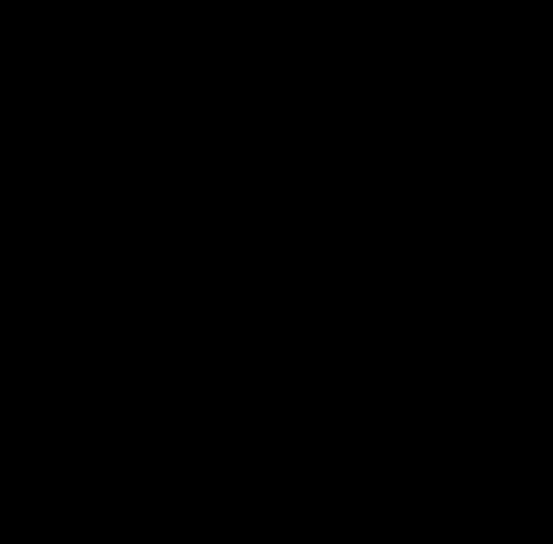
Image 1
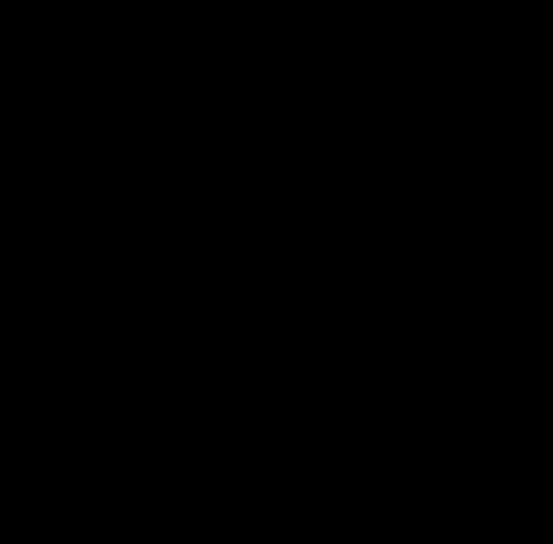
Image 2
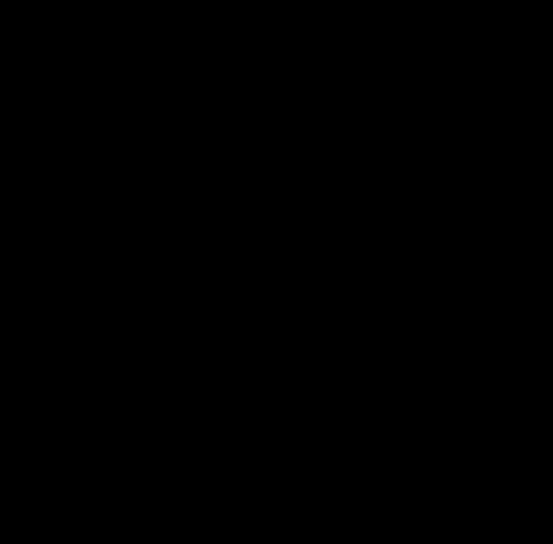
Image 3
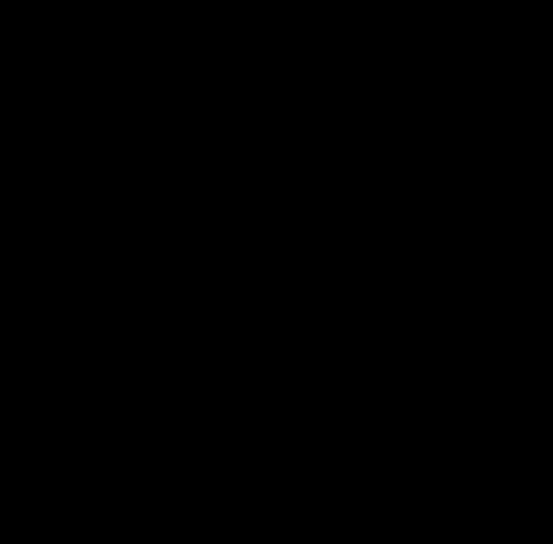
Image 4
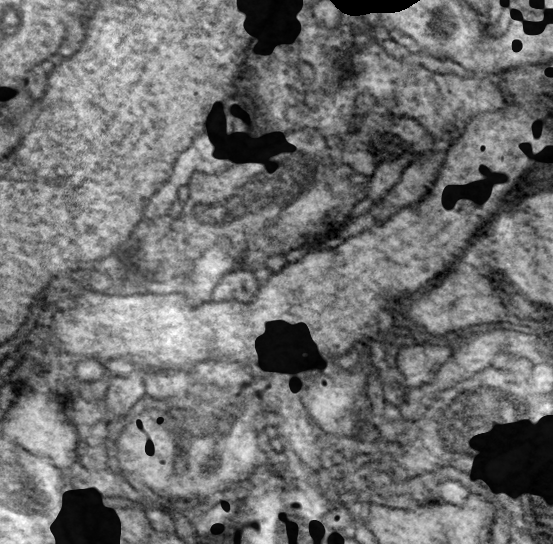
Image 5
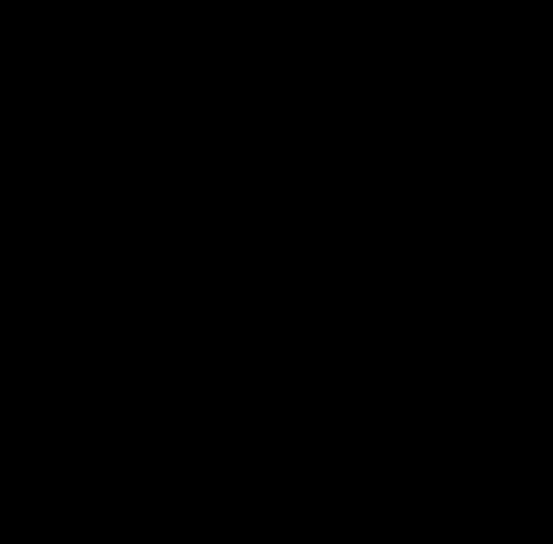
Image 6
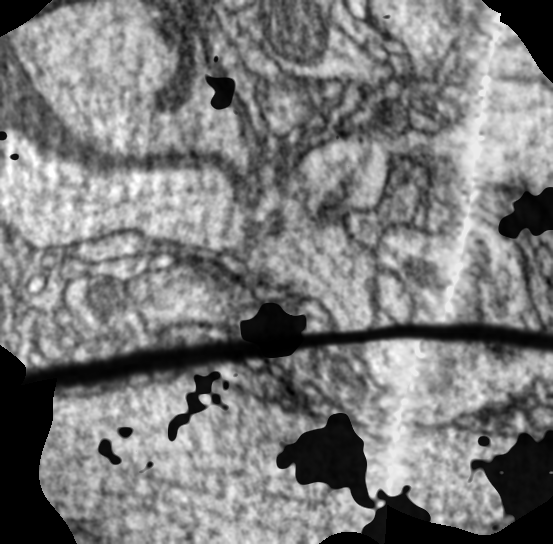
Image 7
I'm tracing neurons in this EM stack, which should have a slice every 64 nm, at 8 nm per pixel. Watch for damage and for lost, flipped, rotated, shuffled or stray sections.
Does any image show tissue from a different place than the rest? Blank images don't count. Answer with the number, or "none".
none

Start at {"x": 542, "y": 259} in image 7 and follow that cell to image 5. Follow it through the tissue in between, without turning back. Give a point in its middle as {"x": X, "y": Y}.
{"x": 162, "y": 522}

